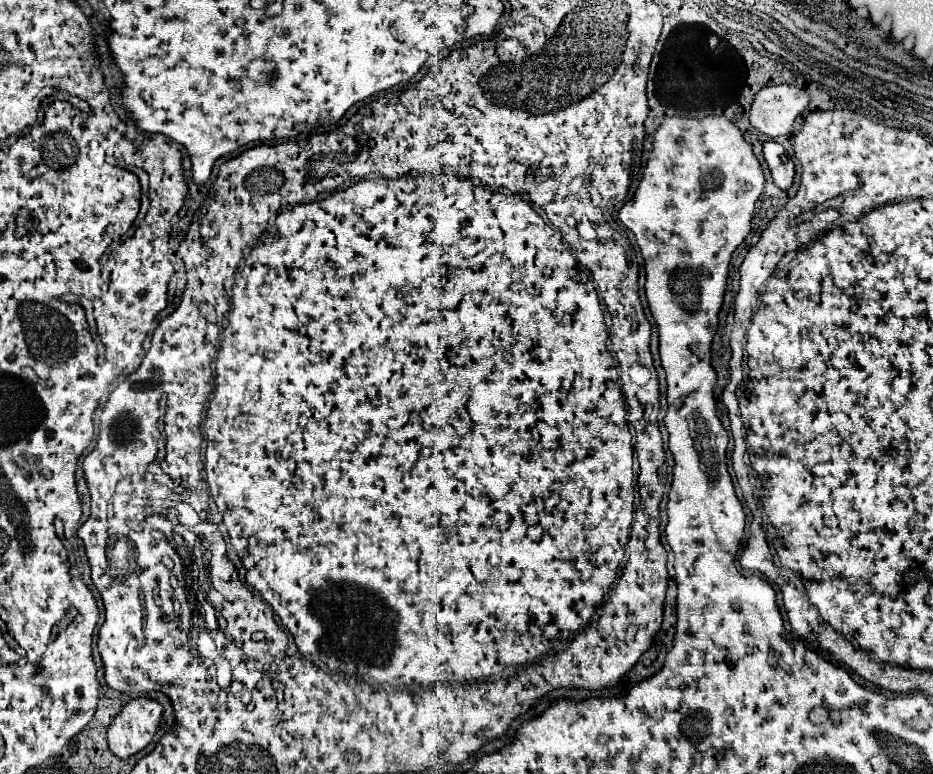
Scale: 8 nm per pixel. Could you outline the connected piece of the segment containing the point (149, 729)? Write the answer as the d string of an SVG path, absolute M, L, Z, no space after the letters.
M134 698L122 706L108 726L108 748L118 758L130 758L146 748L162 720L162 706L148 698Z

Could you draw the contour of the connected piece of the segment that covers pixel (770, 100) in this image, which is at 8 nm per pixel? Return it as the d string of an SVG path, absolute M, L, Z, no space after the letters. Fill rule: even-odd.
M778 84L762 88L750 108L750 124L770 138L788 136L796 116L800 116L810 98L808 94L792 84Z

